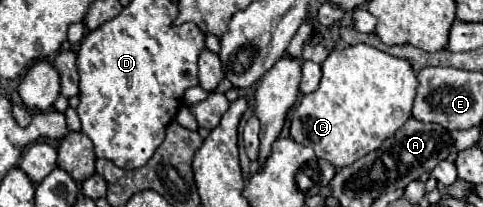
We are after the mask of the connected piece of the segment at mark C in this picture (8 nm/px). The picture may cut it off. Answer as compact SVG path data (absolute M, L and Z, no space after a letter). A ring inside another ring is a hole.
M356 44L342 50L332 50L322 64L322 80L318 90L304 94L302 102L292 112L290 138L304 146L310 146L318 158L330 162L334 168L350 166L366 154L378 150L384 140L392 138L396 130L412 116L412 102L416 96L416 74L408 60L384 54L368 44Z

